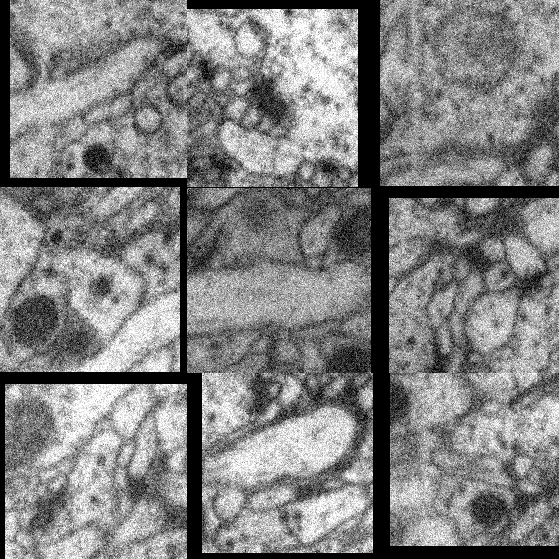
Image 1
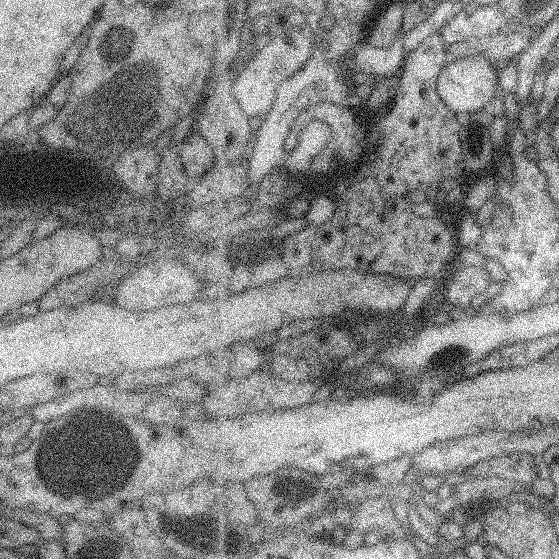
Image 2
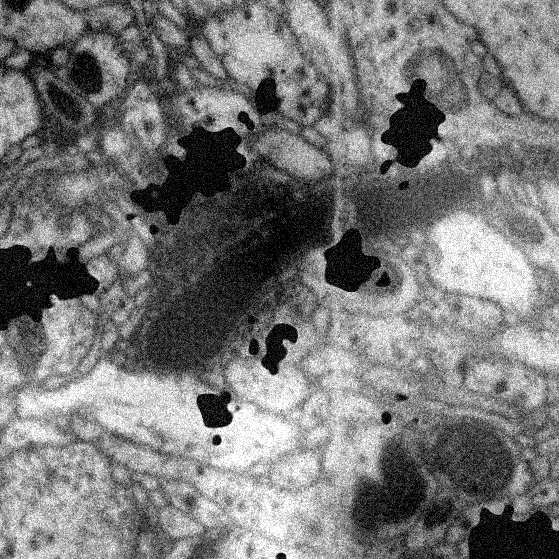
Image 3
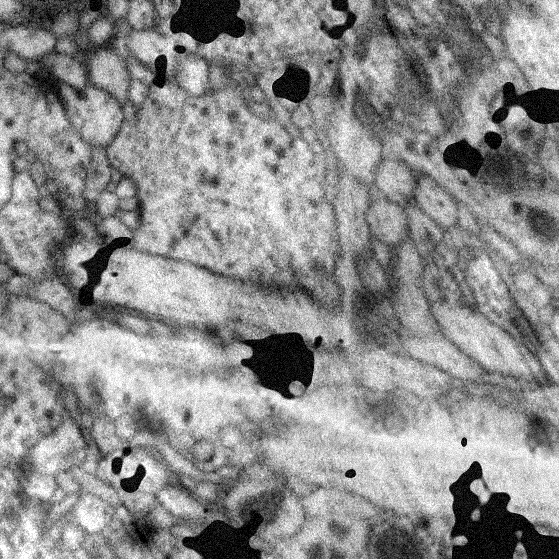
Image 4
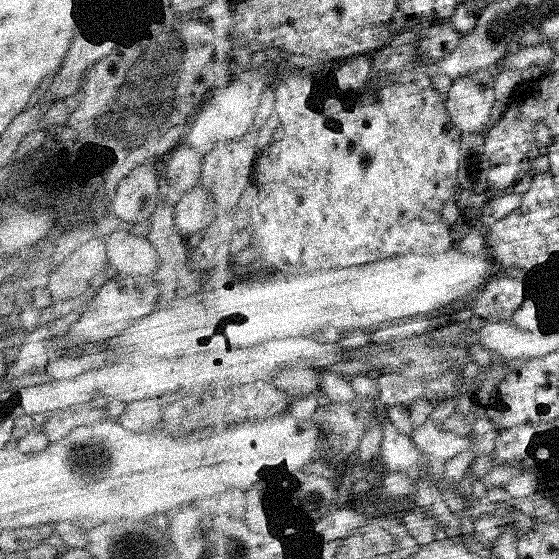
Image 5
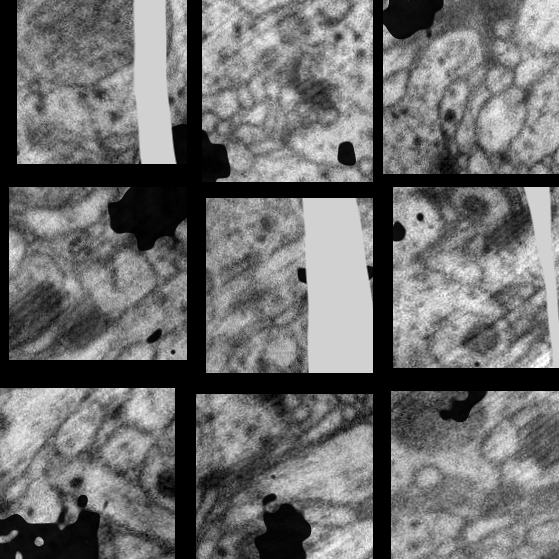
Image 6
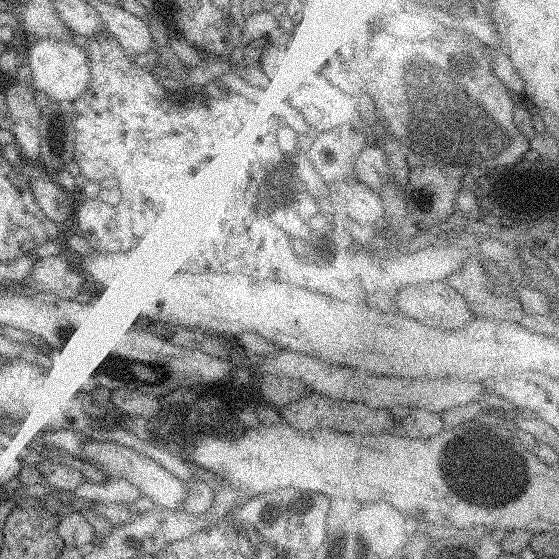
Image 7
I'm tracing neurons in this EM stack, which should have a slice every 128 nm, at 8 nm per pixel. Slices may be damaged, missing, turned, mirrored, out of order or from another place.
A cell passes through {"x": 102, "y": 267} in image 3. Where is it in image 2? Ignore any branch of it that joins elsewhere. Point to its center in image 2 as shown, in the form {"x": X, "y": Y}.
{"x": 467, "y": 282}

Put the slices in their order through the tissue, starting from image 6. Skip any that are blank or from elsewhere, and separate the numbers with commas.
6, 1, 4, 5, 7, 2, 3

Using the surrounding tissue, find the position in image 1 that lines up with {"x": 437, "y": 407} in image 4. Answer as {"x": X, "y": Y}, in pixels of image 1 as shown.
{"x": 317, "y": 218}

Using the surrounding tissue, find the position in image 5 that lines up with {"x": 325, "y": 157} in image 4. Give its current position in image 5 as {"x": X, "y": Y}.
{"x": 244, "y": 155}

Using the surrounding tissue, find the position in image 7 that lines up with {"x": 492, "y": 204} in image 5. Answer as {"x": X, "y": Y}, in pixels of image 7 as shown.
{"x": 41, "y": 185}

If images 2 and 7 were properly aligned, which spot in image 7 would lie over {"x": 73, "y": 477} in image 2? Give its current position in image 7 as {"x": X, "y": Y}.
{"x": 500, "y": 489}

